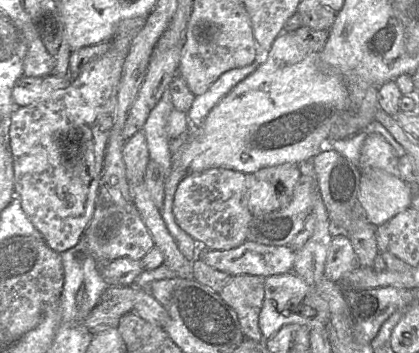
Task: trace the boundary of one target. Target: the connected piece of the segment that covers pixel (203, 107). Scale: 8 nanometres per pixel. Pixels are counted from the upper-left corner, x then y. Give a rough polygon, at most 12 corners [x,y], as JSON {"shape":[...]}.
{"shape":[[264,55],[247,66],[223,73],[188,111],[198,128],[210,110],[263,63]]}

